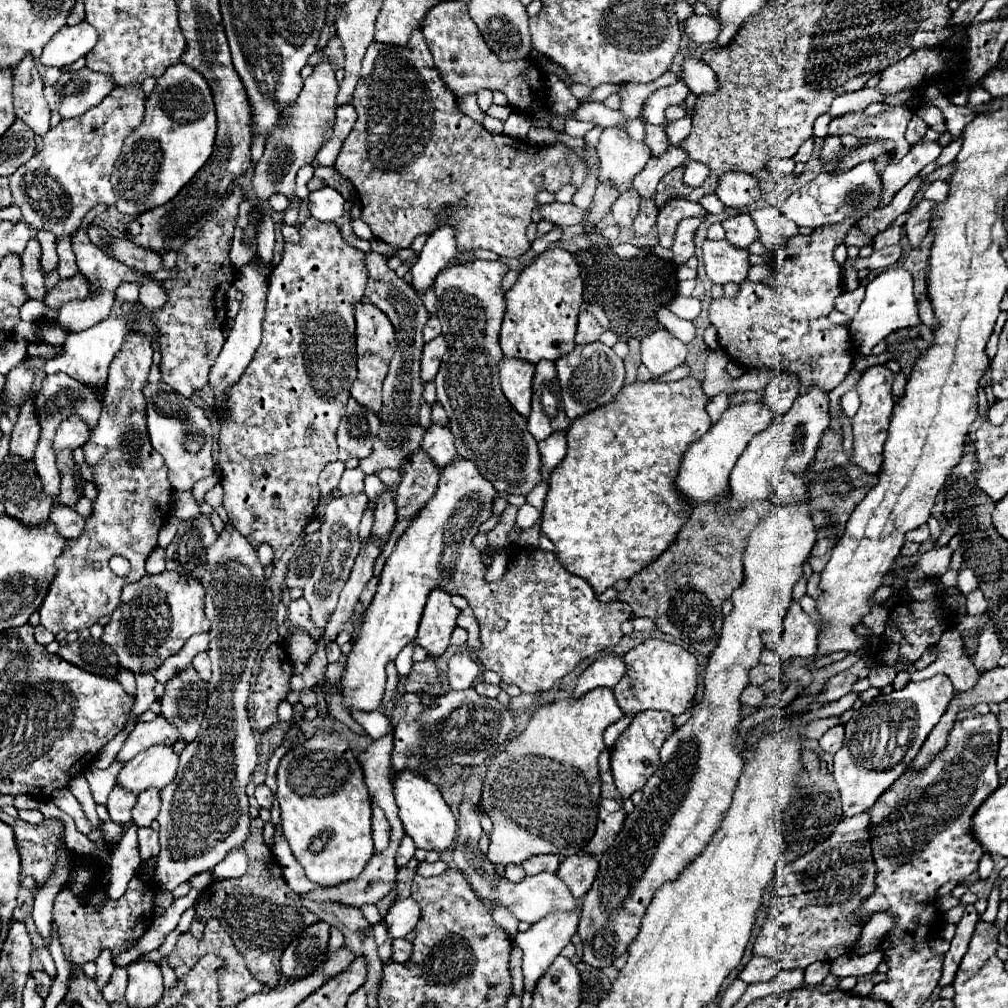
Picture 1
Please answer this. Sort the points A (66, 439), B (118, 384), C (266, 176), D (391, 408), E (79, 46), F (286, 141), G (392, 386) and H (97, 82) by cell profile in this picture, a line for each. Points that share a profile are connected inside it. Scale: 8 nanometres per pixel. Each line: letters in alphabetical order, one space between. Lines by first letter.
A
B
C F
D G
E
H

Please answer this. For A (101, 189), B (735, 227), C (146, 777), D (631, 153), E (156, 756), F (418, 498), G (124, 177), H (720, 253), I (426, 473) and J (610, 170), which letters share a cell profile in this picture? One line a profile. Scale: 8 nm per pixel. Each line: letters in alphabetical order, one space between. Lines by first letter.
A
B
C E
D J
F I
G
H

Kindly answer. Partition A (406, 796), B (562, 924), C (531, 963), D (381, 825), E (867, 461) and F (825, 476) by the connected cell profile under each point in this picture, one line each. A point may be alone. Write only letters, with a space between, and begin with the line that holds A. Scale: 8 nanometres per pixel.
A
B C
D
E
F

